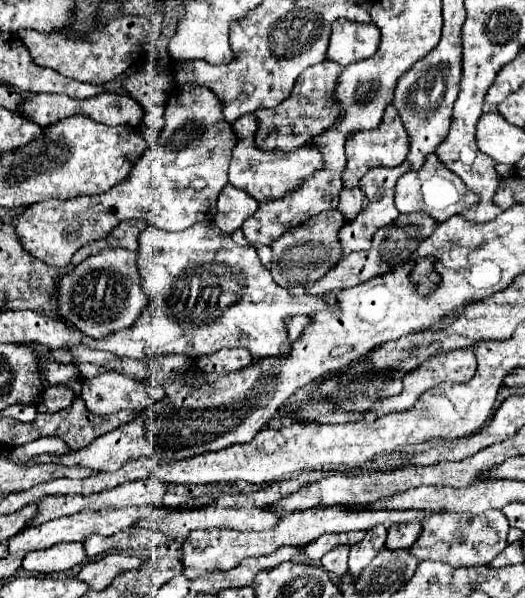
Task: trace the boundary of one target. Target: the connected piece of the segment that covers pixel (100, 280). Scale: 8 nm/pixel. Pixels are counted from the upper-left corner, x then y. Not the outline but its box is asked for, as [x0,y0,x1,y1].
[57,248,147,338]

